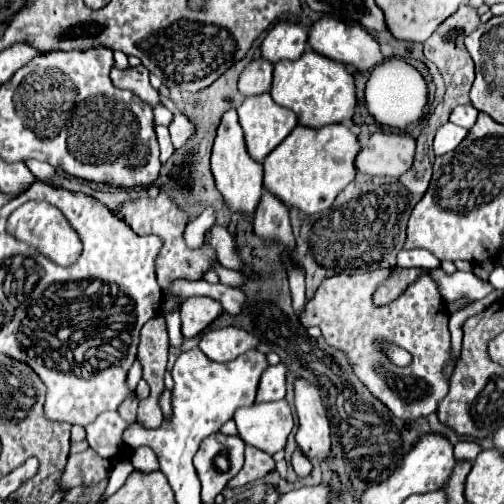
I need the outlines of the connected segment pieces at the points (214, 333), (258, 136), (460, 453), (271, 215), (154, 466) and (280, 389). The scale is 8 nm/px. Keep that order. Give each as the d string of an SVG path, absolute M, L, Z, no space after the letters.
M228 326L228 328L214 328L208 330L200 340L200 350L216 362L230 362L244 354L246 350L252 350L260 344L260 340L252 334L248 334L242 328Z
M270 92L248 96L238 108L246 136L246 148L256 162L262 162L298 124L296 114L278 106Z
M463 439L454 446L454 457L456 460L468 460L473 462L482 448L476 442Z
M264 190L262 200L256 206L254 230L258 236L264 236L268 240L276 238L288 254L294 252L294 236L288 220L288 208L284 208L282 200L268 190Z
M146 446L134 450L134 454L132 454L132 466L134 466L134 470L138 470L138 472L160 470L160 464L158 464L156 454L154 454L150 448L146 448Z
M286 364L278 366L268 366L266 372L260 378L260 388L256 402L272 402L272 400L282 400L286 396Z

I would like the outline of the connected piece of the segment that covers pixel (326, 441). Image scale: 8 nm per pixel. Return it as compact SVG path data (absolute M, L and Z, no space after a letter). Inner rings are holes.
M296 380L294 384L294 406L298 412L298 432L296 446L308 460L328 460L330 446L330 424L326 416L326 408L318 394L318 388L306 380Z

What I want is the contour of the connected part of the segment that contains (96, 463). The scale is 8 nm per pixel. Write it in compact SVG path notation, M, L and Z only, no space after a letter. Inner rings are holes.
M92 448L72 454L68 458L68 464L62 472L60 478L60 488L68 490L70 486L88 486L88 484L96 484L104 478L108 478L112 464L100 456L96 456L96 452L92 452Z

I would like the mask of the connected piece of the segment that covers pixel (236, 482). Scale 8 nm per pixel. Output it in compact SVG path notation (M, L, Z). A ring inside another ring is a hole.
M246 446L246 462L244 462L244 468L234 476L234 480L230 480L226 484L226 488L230 490L236 490L236 488L242 488L250 482L256 482L256 480L264 480L270 472L276 470L276 462L270 454L254 448L254 446Z

